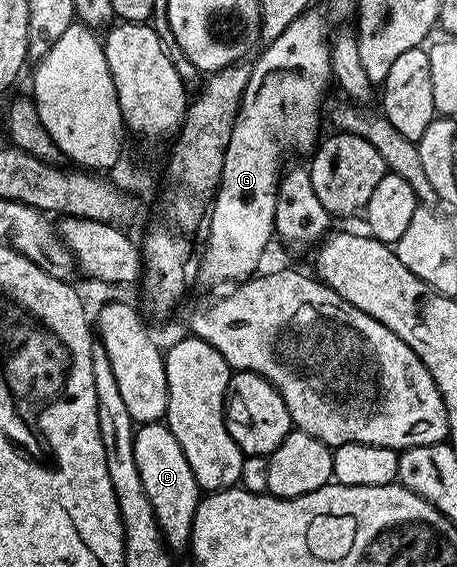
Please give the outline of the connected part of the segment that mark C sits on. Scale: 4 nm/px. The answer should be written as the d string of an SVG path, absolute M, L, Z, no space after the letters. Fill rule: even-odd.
M167 423L141 424L136 428L134 462L138 466L138 478L142 478L142 490L146 498L150 498L150 506L164 536L164 543L172 550L187 549L192 539L194 514L200 505L202 490L194 478L194 470L190 470L190 462L186 462L186 454L182 454L182 446L178 446L178 438L174 438Z

